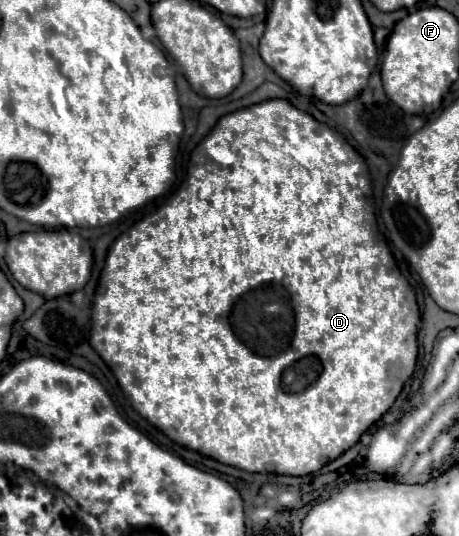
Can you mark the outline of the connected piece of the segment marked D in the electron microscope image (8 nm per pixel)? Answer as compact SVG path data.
M268 99L256 105L250 105L246 109L234 111L224 115L216 127L210 131L210 135L206 137L206 143L202 141L190 155L190 163L188 163L188 177L182 183L182 187L162 205L158 207L154 213L144 216L138 223L134 224L126 233L122 233L114 245L108 251L106 257L106 265L104 265L104 277L98 283L98 293L94 295L94 303L92 303L92 333L90 333L90 345L98 351L98 355L106 361L106 365L114 371L126 399L130 401L130 405L144 417L148 419L154 427L158 427L162 433L166 433L174 443L184 445L188 449L200 451L202 455L208 455L224 465L230 467L238 467L250 473L278 473L278 475L308 475L308 473L316 473L320 467L324 467L326 463L334 461L336 457L340 457L344 451L348 451L352 445L358 443L360 435L372 425L376 423L388 409L390 405L396 401L396 397L402 391L402 385L408 381L408 377L414 371L416 365L416 355L418 355L418 321L420 321L420 309L416 303L416 295L412 291L412 287L408 285L408 281L400 275L398 267L395 263L392 253L388 251L384 239L380 237L382 233L378 231L376 222L373 200L372 187L370 186L370 175L366 173L367 166L363 157L335 130L316 121L310 113L300 111L298 107L294 107L290 101L286 99Z

